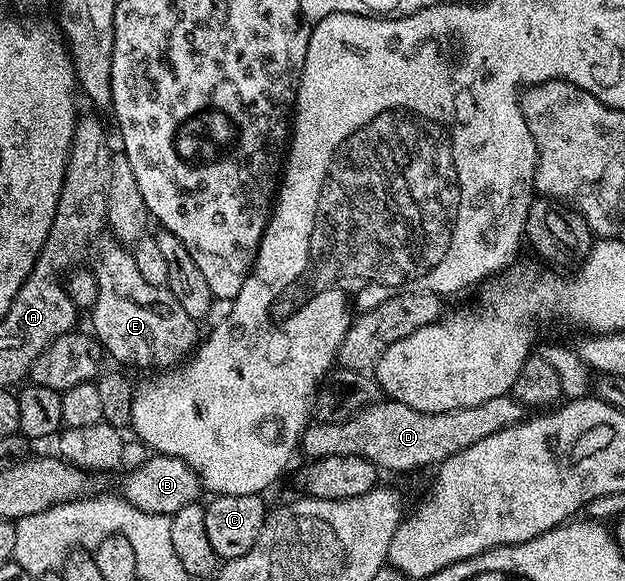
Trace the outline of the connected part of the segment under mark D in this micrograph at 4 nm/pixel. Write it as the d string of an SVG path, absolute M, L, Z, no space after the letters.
M511 395L498 399L486 399L474 407L442 411L441 413L423 413L406 407L391 399L381 399L374 405L367 405L361 413L353 413L345 421L325 420L324 425L309 424L302 438L302 453L308 459L326 456L361 456L370 460L380 471L389 469L392 473L412 473L415 469L424 469L427 465L439 467L450 455L466 451L470 443L494 435L506 427L525 420L526 410Z

